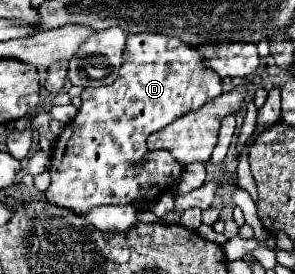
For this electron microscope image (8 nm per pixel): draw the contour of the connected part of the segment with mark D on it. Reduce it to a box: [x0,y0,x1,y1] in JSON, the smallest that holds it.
[46,32,222,214]

